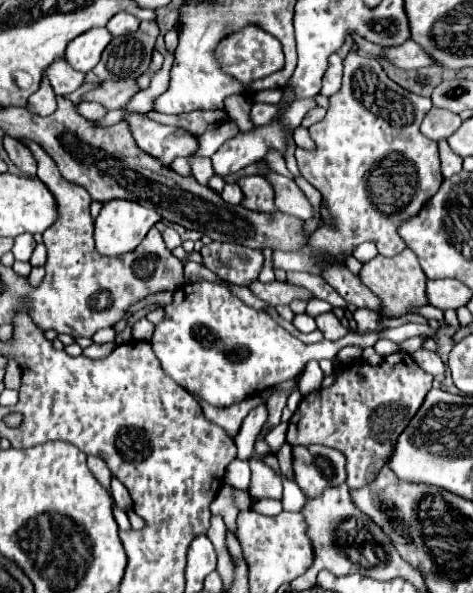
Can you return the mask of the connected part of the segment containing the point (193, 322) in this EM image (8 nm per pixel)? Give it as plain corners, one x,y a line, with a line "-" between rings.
205,280
185,282
179,286
165,312
165,320
157,324
151,338
153,352
161,362
163,372
189,394
219,408
243,402
253,394
297,376
313,358
333,360
335,354
346,346
364,349
373,346
380,338
399,344
422,333
421,324
407,323
382,331
368,331
363,335
349,332
337,342
323,340
319,344
303,344
283,326
279,326
269,314
243,304
227,290
227,286

